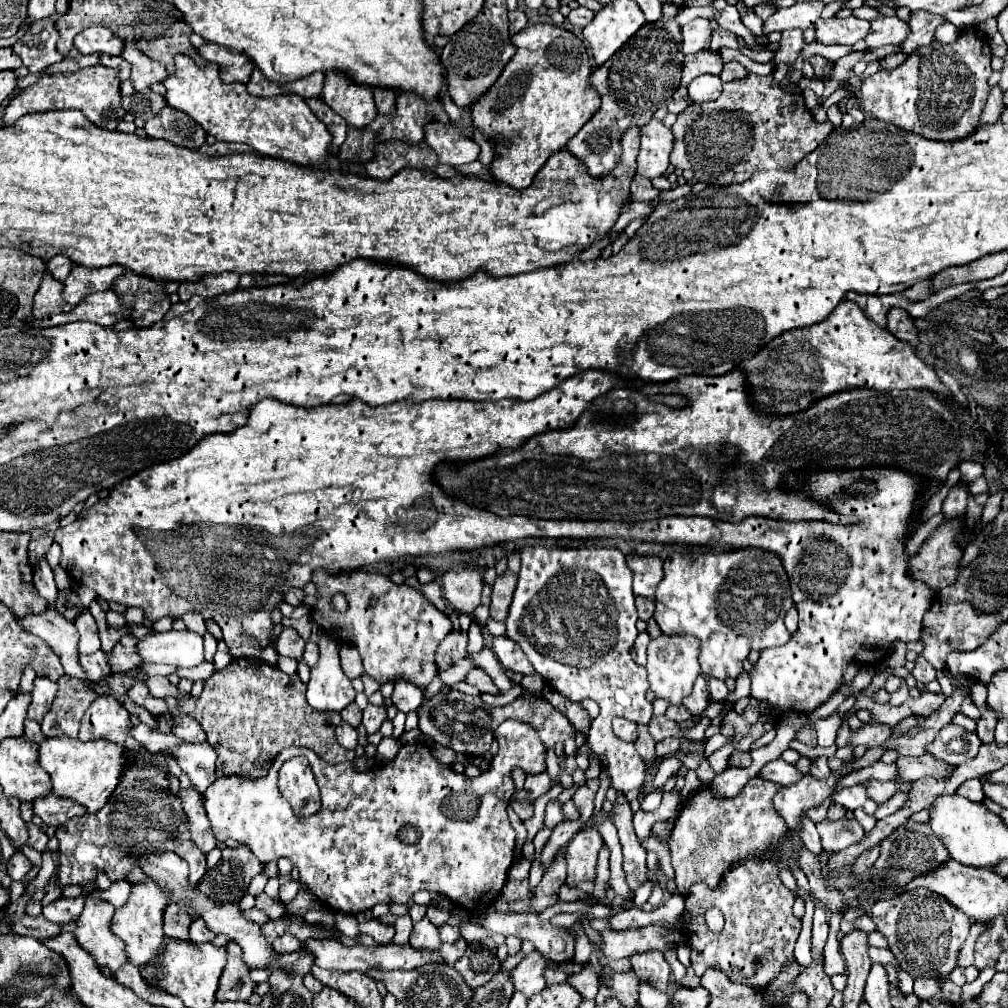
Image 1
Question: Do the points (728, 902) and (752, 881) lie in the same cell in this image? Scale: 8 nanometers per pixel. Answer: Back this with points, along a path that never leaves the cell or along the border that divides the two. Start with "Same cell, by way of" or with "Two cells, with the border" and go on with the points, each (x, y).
Same cell, by way of (739, 888)

